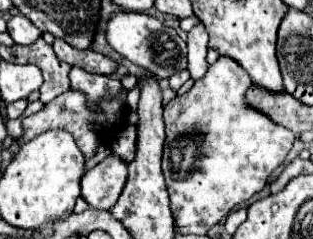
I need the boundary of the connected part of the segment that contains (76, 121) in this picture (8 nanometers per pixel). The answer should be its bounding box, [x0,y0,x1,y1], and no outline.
[17,89,129,159]

